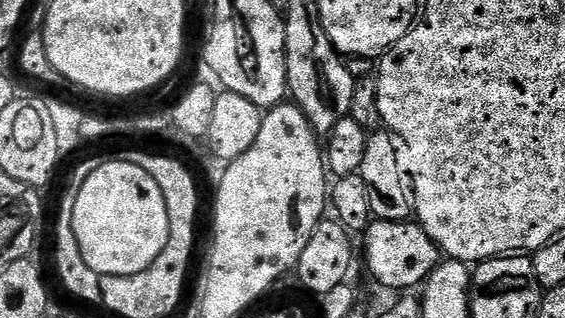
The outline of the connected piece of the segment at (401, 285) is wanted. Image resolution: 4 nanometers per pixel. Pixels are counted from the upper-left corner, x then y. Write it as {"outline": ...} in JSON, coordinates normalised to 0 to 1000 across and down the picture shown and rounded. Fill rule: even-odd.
{"outline":[[[662,692],[641,739],[644,758],[644,824],[665,887],[687,912],[722,918],[727,899],[742,903],[758,884],[782,821],[779,783],[754,742],[754,730],[735,692],[720,698],[674,698]]]}

